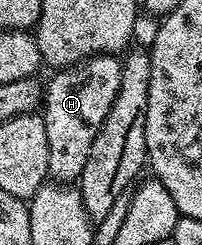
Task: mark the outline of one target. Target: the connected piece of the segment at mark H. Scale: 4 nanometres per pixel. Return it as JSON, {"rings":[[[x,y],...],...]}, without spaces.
{"rings":[[[99,53],[97,57],[87,57],[77,65],[59,68],[58,73],[44,85],[44,96],[40,116],[48,131],[48,171],[49,180],[54,183],[74,183],[81,178],[84,163],[92,155],[92,143],[100,135],[108,111],[120,91],[121,60],[112,53]]]}

